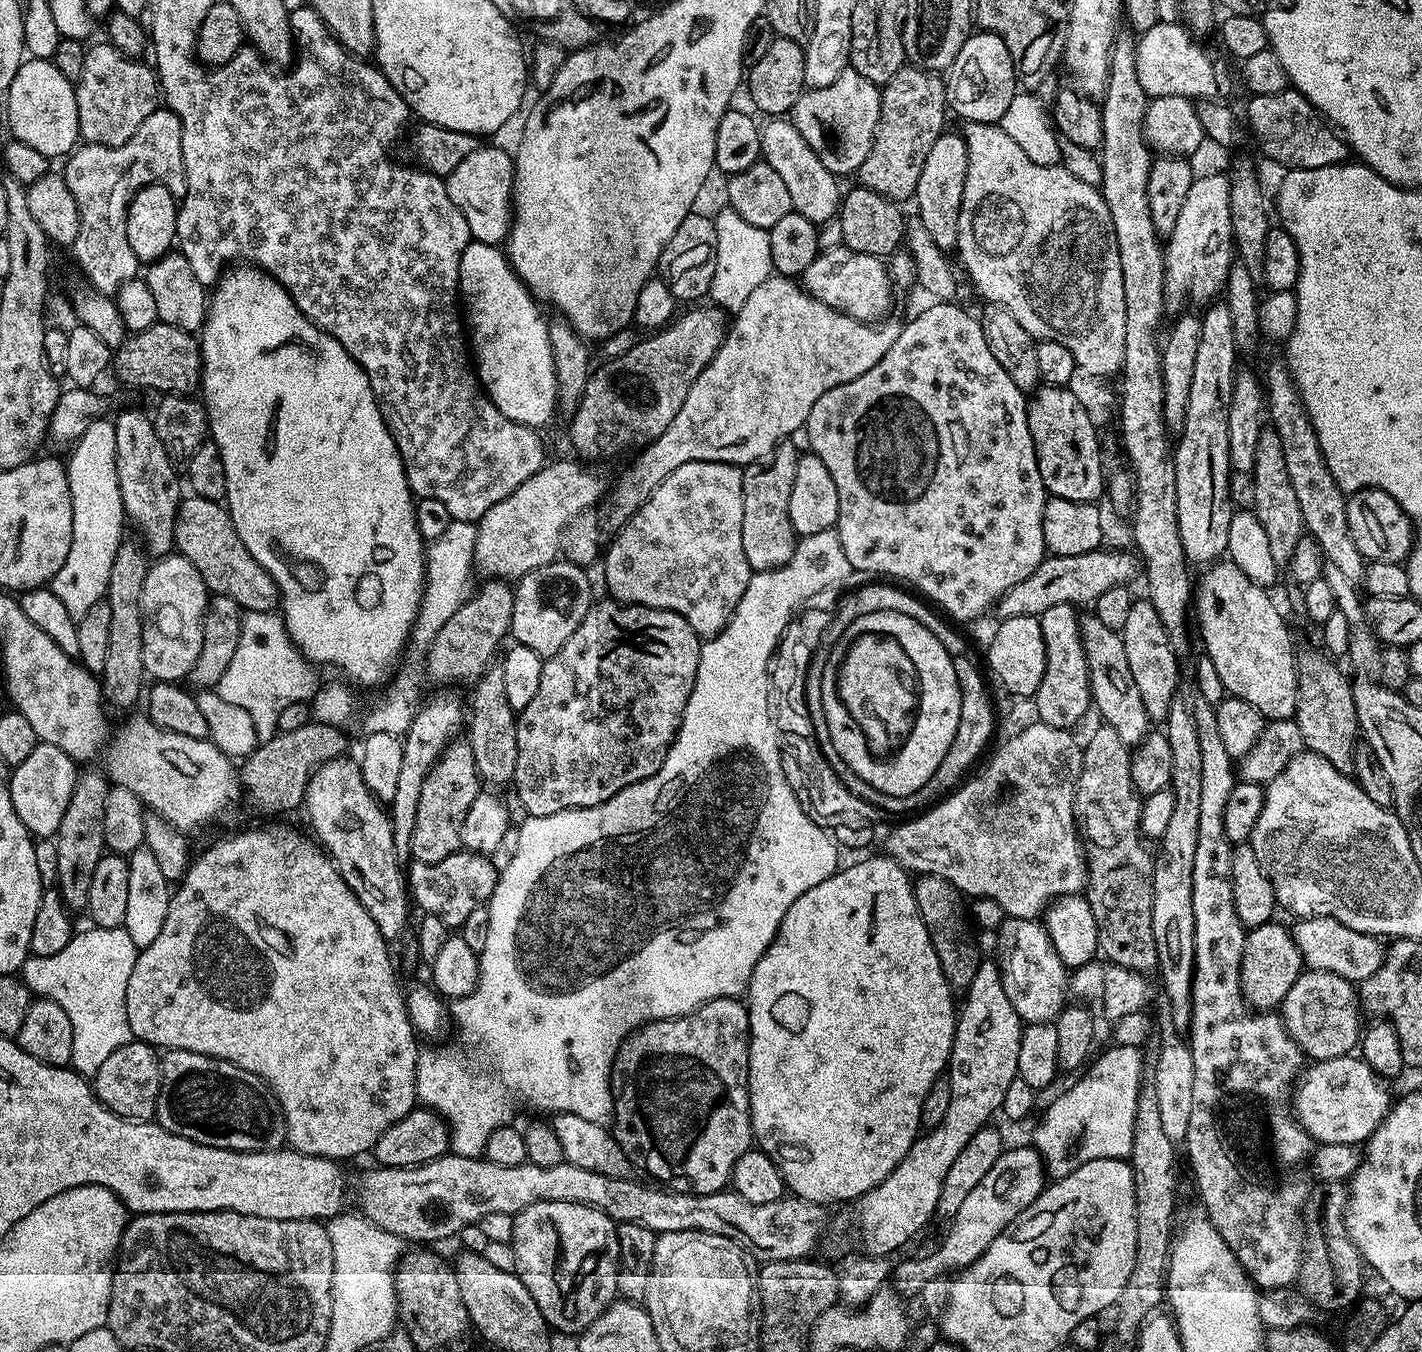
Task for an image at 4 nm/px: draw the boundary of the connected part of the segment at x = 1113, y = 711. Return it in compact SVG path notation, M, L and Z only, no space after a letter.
M1088 614L1081 619L1082 642L1086 646L1086 660L1090 666L1090 684L1092 703L1095 711L1100 711L1100 720L1109 724L1130 746L1141 744L1150 731L1150 721L1146 706L1142 706L1142 694L1130 674L1130 665L1126 658L1126 646L1119 632L1102 626L1095 614Z

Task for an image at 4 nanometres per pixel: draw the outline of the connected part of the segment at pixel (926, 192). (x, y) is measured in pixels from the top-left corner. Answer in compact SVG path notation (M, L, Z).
M945 130L930 146L930 154L926 154L926 163L922 166L922 175L918 178L918 186L914 197L914 205L918 211L918 219L926 231L934 237L934 242L942 246L942 250L951 253L958 242L958 214L962 206L962 190L966 186L968 173L968 151L963 135L959 131Z

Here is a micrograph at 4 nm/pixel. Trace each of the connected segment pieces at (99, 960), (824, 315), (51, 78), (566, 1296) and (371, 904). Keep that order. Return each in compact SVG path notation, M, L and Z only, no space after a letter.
M88 926L85 932L77 931L58 954L29 955L18 973L28 991L40 998L58 1002L74 1026L74 1050L71 1067L85 1078L95 1077L98 1066L118 1050L118 1046L133 1039L126 1018L126 982L138 949L130 940L127 930Z
M773 274L766 282L762 282L762 286L751 292L742 310L734 314L722 346L706 370L694 378L686 394L686 402L682 402L682 410L674 414L674 422L662 430L656 441L639 449L640 457L617 478L613 488L611 485L597 512L585 512L568 527L562 545L563 555L573 564L581 566L589 566L595 560L597 563L609 537L623 528L624 523L648 501L650 494L654 494L656 487L667 476L674 474L674 470L678 470L678 466L686 462L722 462L747 466L772 451L777 444L792 438L799 428L801 431L807 425L810 410L814 410L814 402L818 402L826 390L834 390L834 386L842 386L858 378L858 374L866 374L866 370L870 370L870 366L874 366L874 362L878 362L886 350L894 346L902 324L892 319L885 318L879 321L878 326L872 322L855 320L837 308L818 302L818 298L805 292L795 279Z
M29 57L15 72L5 95L10 133L49 158L69 155L79 141L76 89L51 59Z
M534 1202L534 1206L526 1206L526 1210L516 1213L511 1242L514 1250L515 1274L525 1284L526 1289L530 1290L531 1297L538 1304L538 1309L545 1316L549 1327L557 1333L559 1333L558 1331L573 1332L573 1334L584 1332L617 1299L616 1283L620 1273L620 1247L618 1246L618 1234L616 1233L617 1227L616 1221L611 1220L606 1214L602 1214L602 1210L578 1202Z
M344 759L330 760L312 773L303 807L308 808L315 839L342 874L346 886L366 906L366 914L374 918L374 926L378 926L384 939L395 942L408 924L410 897L402 862L394 850L392 822L385 805L366 786L359 763Z

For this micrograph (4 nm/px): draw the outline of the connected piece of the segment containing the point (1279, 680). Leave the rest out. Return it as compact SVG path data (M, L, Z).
M1231 562L1213 563L1205 572L1208 573L1205 574L1204 581L1201 584L1199 581L1194 588L1194 618L1195 621L1197 618L1200 622L1200 636L1204 639L1203 651L1210 658L1210 662L1214 662L1214 666L1218 670L1218 678L1222 678L1222 686L1224 687L1225 693L1230 696L1242 698L1242 702L1250 702L1250 706L1254 706L1254 710L1258 710L1258 714L1262 714L1265 721L1293 719L1296 714L1296 699L1298 698L1296 652L1294 651L1294 647L1292 648L1292 636L1288 633L1288 624L1284 621L1283 614L1276 609L1275 602L1268 597L1270 595L1269 589L1250 582L1250 578L1246 578L1246 574L1242 574L1242 570L1238 570L1238 566L1234 566Z

